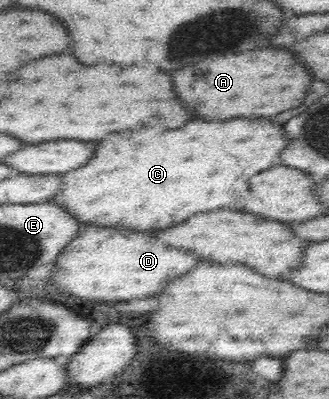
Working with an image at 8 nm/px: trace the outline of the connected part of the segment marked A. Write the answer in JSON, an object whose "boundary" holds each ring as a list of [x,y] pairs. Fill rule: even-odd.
{"boundary":[[[263,48],[255,52],[243,52],[235,56],[223,56],[207,62],[205,70],[183,68],[173,74],[173,84],[177,96],[187,108],[197,112],[201,120],[231,120],[231,118],[267,118],[299,106],[313,82],[307,76],[305,65],[295,54],[285,50],[285,54],[273,56],[273,48]],[[263,76],[269,82],[263,82]]]}

